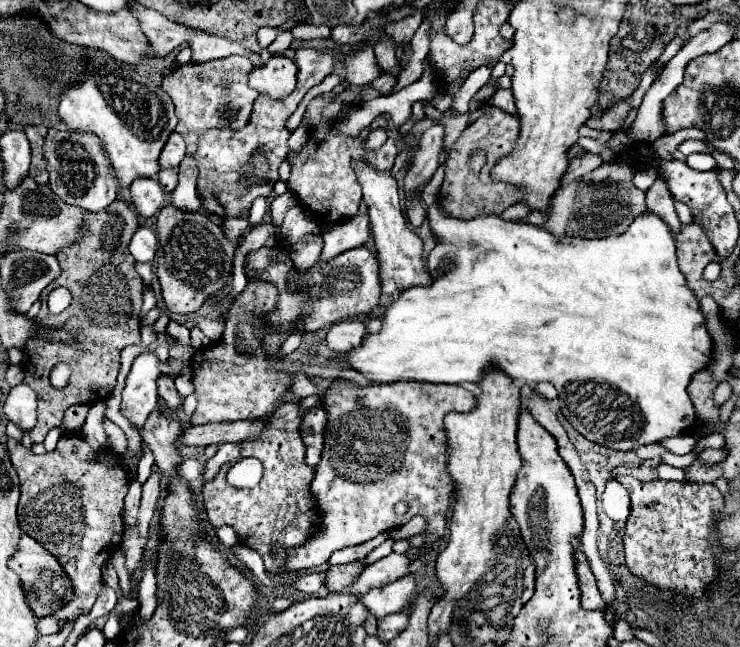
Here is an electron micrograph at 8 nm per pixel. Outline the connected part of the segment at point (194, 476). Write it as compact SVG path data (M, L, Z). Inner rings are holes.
M188 458L180 464L180 476L186 480L186 482L192 482L192 480L202 480L204 476L204 464L198 460L198 458Z

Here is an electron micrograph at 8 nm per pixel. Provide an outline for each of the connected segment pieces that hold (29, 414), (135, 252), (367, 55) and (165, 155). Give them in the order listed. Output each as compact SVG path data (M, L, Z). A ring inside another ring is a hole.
M18 384L10 390L4 412L8 420L18 424L22 430L30 430L36 426L36 406L38 406L38 394L28 384Z
M140 226L130 240L130 254L136 258L136 262L152 262L156 246L158 246L156 232L148 226Z
M372 48L356 50L346 56L346 82L350 85L364 86L378 78L378 66Z
M172 132L162 154L160 154L160 166L162 168L168 168L168 166L178 166L180 160L184 158L186 154L186 146L184 146L184 140L178 132Z

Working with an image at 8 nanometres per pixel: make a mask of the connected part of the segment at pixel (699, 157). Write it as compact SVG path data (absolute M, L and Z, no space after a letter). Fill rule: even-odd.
M690 154L686 158L686 164L698 171L708 171L716 168L716 160L710 154Z

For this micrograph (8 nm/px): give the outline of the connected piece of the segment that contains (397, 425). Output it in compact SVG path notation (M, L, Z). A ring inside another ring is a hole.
M334 380L332 386L328 388L328 392L324 394L324 408L328 412L328 426L326 426L326 444L324 444L324 452L322 452L322 460L316 466L316 476L312 480L312 494L316 494L316 502L320 504L320 512L322 512L322 528L316 536L312 536L314 540L308 540L308 544L290 550L290 558L286 564L286 570L308 570L308 568L316 568L324 562L328 562L328 558L332 556L332 552L348 548L348 546L358 546L364 544L368 540L372 540L376 534L380 534L382 530L388 528L398 528L402 524L406 524L412 516L422 514L430 520L428 530L426 530L426 544L430 546L434 540L444 536L444 526L446 526L446 512L454 500L454 492L456 492L456 484L452 482L452 476L448 474L448 436L446 436L446 428L444 428L444 416L448 412L470 412L476 408L476 398L472 392L468 392L462 386L456 384L430 384L430 382L394 382L394 384L374 384L374 386L366 386L366 388L352 388L352 382L348 380ZM362 396L364 398L364 406L360 406L356 402L356 398ZM400 500L408 500L410 508L404 516L398 516L394 512L396 502Z

